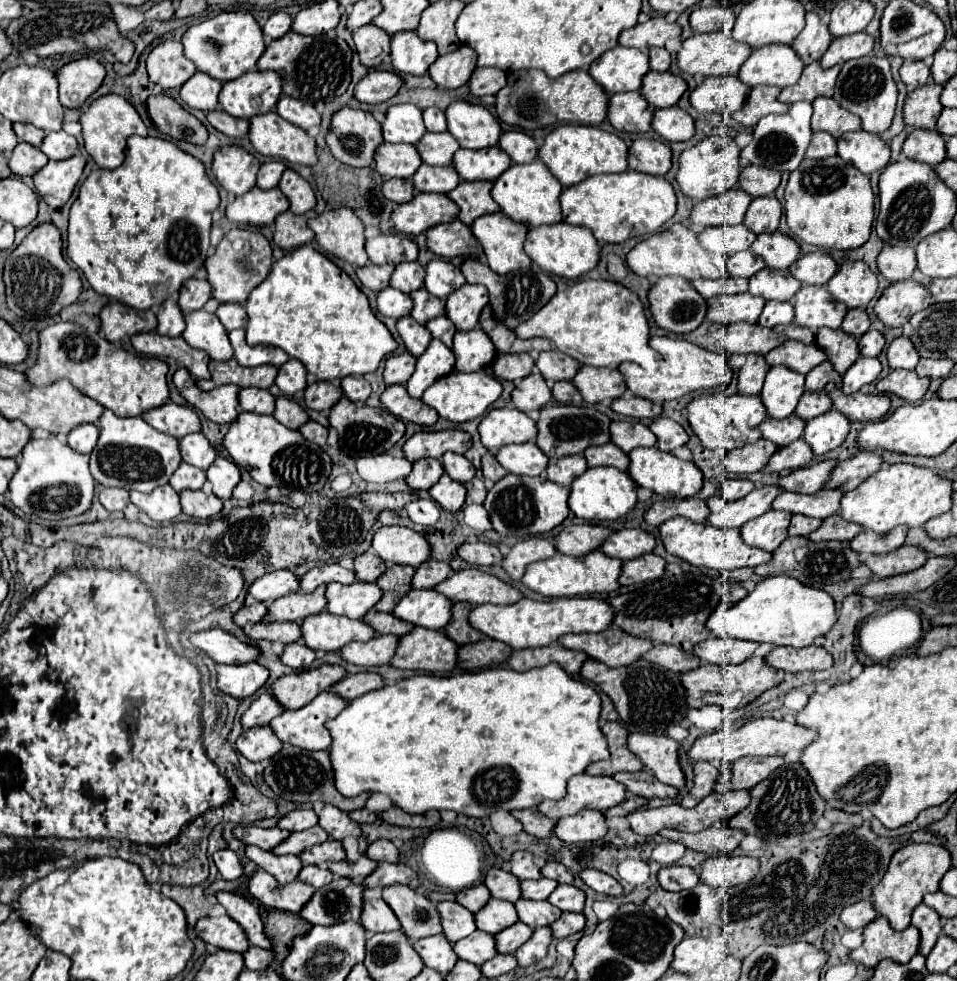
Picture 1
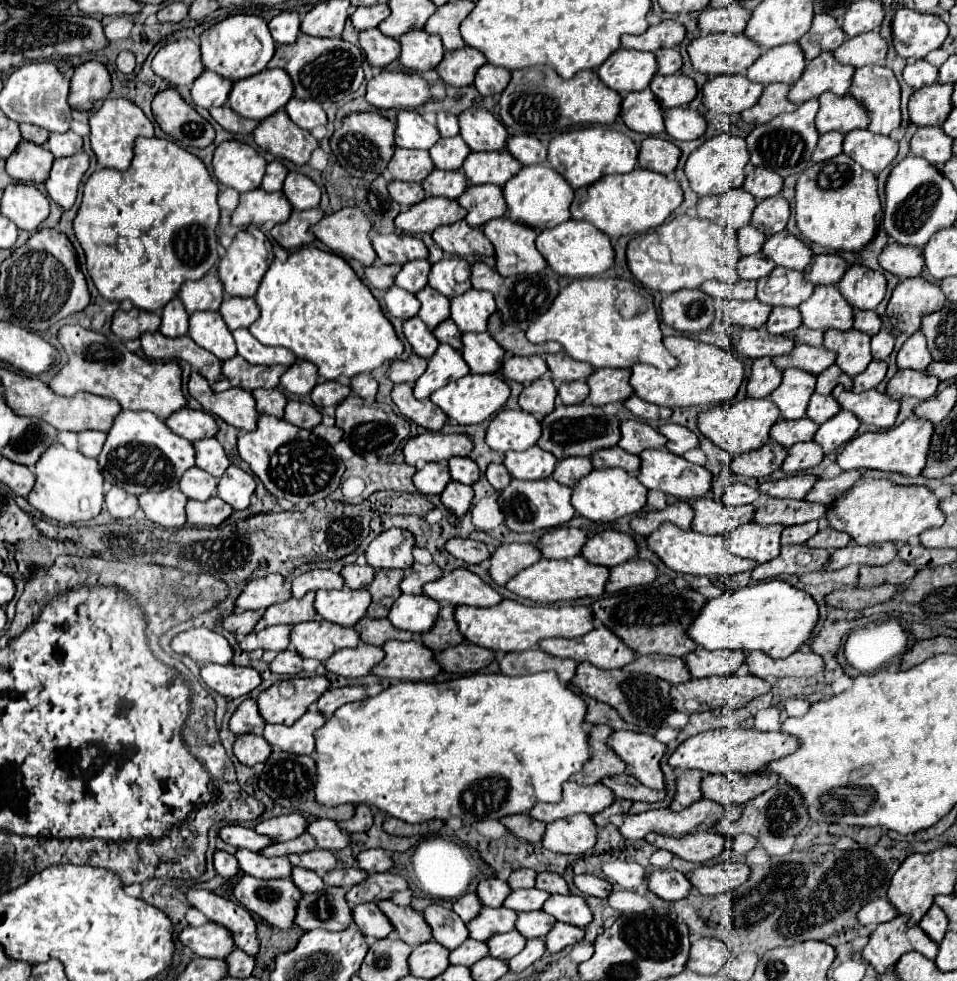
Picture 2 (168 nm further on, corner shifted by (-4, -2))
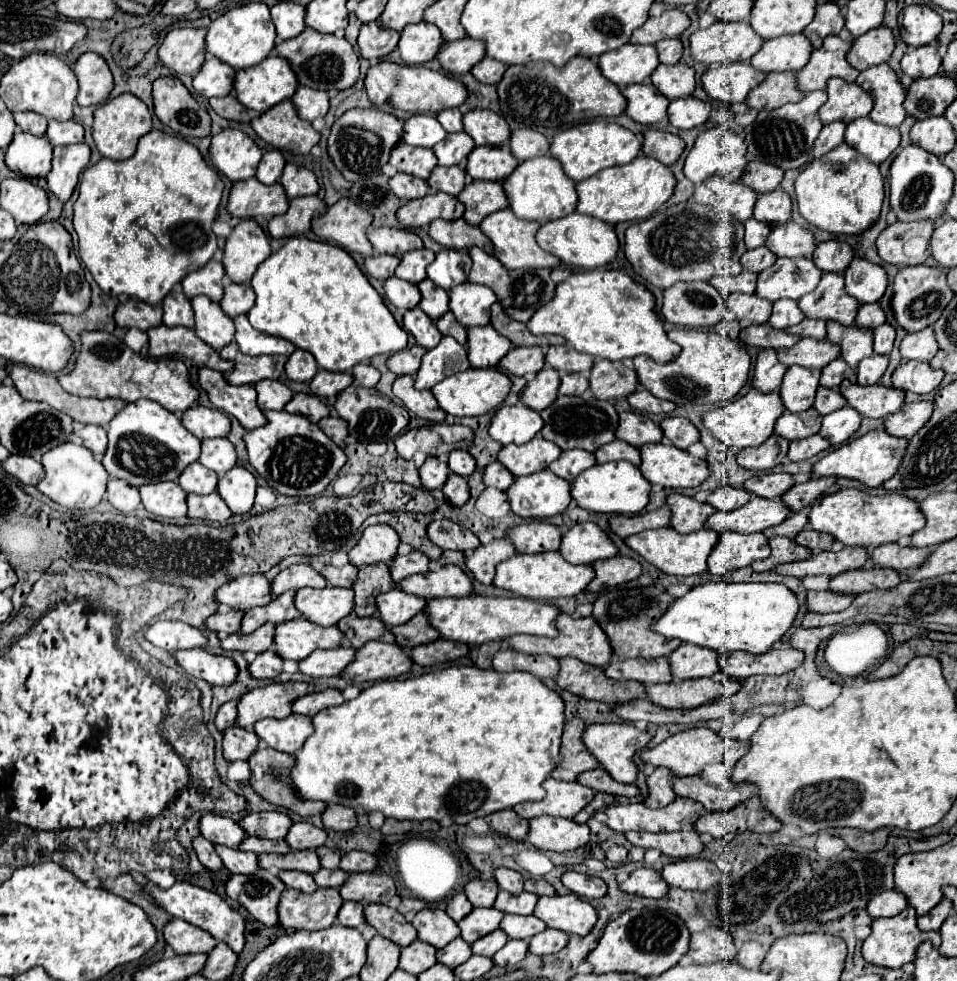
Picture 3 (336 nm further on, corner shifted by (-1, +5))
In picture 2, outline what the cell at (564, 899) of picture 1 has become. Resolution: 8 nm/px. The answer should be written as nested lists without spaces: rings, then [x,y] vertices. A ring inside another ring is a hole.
[[[552,894],[544,904],[544,912],[552,914],[560,922],[576,924],[580,928],[584,928],[592,920],[592,912],[588,910],[586,900],[576,894]]]

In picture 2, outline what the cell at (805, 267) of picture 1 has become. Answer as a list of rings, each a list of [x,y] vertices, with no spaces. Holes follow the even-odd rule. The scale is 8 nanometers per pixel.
[[[818,254],[814,256],[810,268],[804,272],[804,278],[810,284],[828,284],[834,286],[846,272],[846,262],[836,254]]]

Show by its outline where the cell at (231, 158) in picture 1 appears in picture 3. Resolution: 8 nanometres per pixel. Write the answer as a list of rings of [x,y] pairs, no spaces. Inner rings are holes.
[[[223,129],[217,133],[209,153],[213,167],[233,183],[253,177],[263,155],[261,147],[239,129]]]

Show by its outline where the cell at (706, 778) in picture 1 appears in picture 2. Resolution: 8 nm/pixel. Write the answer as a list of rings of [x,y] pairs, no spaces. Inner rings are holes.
[[[700,770],[680,772],[680,776],[676,780],[676,796],[674,796],[670,808],[684,810],[686,806],[694,804],[696,800],[702,800],[702,790],[700,790],[702,778],[704,778],[704,772],[700,772]]]

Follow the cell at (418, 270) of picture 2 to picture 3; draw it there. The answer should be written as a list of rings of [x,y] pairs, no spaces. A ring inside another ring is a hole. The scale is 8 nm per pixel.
[[[417,249],[417,251],[409,251],[403,255],[399,267],[395,269],[395,275],[401,277],[401,279],[407,279],[407,281],[423,281],[427,277],[425,269],[427,265],[435,259],[435,253],[429,251],[429,249]],[[405,275],[425,275],[425,277],[405,277]]]

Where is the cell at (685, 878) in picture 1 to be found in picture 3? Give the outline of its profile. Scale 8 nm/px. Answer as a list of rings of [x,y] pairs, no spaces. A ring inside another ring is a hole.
[[[641,867],[641,869],[635,869],[629,877],[625,877],[619,883],[619,891],[627,893],[627,895],[661,899],[667,895],[669,887],[663,885],[663,879],[659,879],[659,871],[649,869],[649,867]]]

